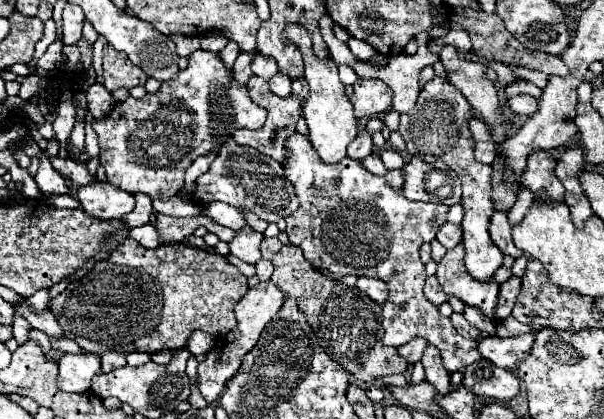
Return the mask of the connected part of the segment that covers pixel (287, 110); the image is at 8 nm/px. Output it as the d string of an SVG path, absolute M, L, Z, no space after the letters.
M252 76L246 84L248 88L248 94L252 98L252 102L256 102L258 106L264 106L268 110L268 118L262 126L262 130L236 130L234 132L234 140L242 146L252 146L252 148L258 148L262 154L268 154L272 158L278 158L278 162L284 162L284 154L286 154L286 148L284 148L284 140L296 130L296 122L300 118L300 102L296 96L288 96L288 98L280 98L276 94L272 94L268 90L268 84L264 78L258 78L258 76Z

